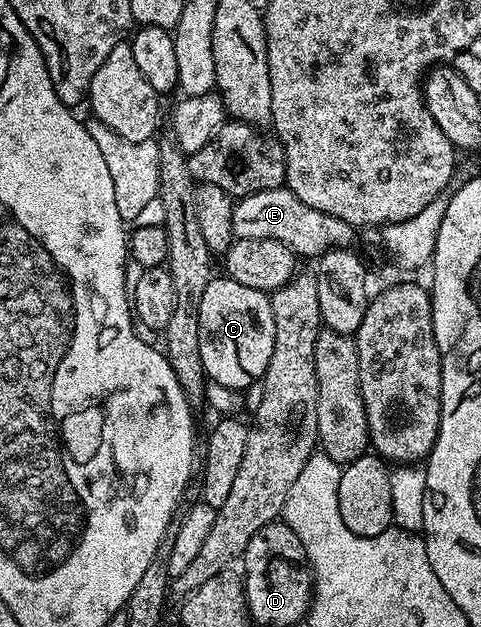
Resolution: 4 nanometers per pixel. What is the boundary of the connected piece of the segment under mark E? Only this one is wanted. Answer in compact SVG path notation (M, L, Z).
M287 186L262 190L258 194L241 196L233 203L232 234L237 240L277 240L296 253L297 257L319 258L331 248L347 248L353 242L354 229L342 218L322 214L314 206L306 206Z

